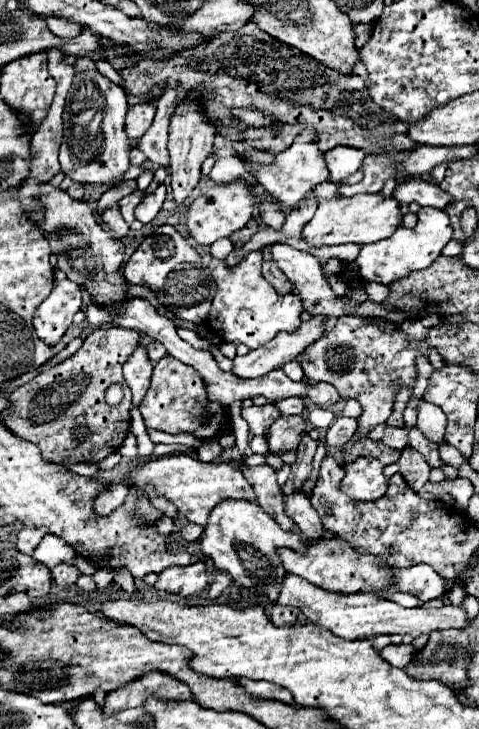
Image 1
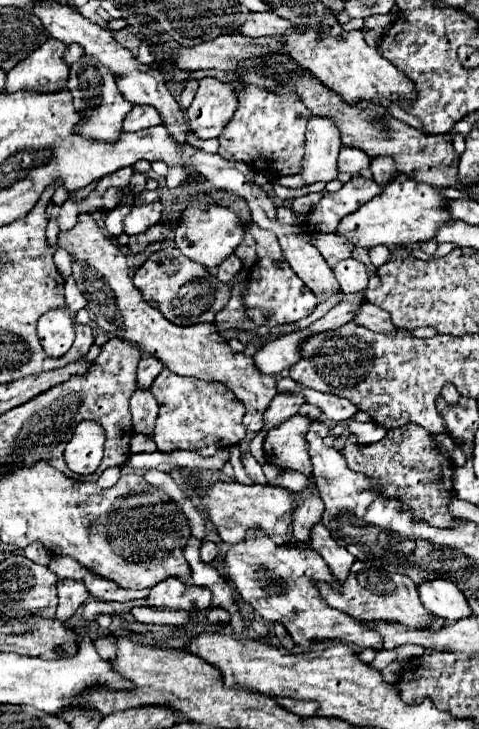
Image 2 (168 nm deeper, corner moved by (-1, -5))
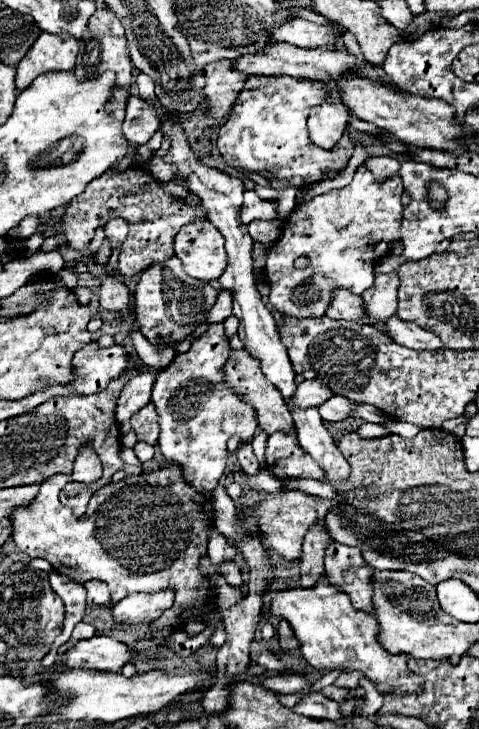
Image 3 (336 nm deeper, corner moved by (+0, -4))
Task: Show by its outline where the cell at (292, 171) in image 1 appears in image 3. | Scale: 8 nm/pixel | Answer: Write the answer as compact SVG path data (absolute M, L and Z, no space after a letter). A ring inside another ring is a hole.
M333 88L331 100L325 100L317 108L311 108L307 128L309 128L309 138L313 144L317 144L323 150L333 150L335 144L341 140L345 126L347 126L347 116L349 110L345 104L341 104L341 98L337 96L337 90Z

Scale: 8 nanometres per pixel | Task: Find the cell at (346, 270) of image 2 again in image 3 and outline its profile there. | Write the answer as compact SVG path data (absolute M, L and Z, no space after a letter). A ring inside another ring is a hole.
M359 166L349 186L299 204L285 220L281 238L267 254L265 276L271 288L269 302L283 316L317 318L325 314L323 310L325 300L329 300L329 284L347 288L353 294L361 294L373 286L375 254L369 250L373 250L373 244L399 240L397 228L403 210L401 194L403 184L399 174L393 174L385 182L377 182L365 166ZM301 254L313 260L309 272L293 268L293 260Z

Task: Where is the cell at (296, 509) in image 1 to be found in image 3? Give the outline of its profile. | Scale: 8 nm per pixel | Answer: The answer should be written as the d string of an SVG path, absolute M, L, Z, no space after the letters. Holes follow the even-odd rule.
M331 542L325 550L325 572L329 572L329 580L333 580L337 588L349 594L355 608L369 612L369 576L373 568L363 560L359 548Z

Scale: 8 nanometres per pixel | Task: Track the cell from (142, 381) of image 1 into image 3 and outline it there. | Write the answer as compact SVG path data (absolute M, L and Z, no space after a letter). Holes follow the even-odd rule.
M149 402L145 408L133 414L131 428L137 434L137 440L143 440L147 444L155 444L159 438L159 416L155 410L155 404Z

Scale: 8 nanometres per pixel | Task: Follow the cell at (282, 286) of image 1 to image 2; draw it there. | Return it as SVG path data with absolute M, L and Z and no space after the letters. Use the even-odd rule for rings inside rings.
M248 223L244 229L256 239L258 257L272 257L272 259L282 257L282 249L280 249L278 237L274 237L274 233L270 233L266 229L258 229L258 225L254 225L254 223Z

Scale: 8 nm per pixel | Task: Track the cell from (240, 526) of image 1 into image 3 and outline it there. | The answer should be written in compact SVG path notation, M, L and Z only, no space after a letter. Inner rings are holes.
M323 574L319 582L311 588L289 586L285 590L275 592L275 598L269 604L269 612L277 618L283 618L291 624L303 658L315 668L337 668L343 666L347 670L359 670L365 678L377 682L381 692L419 692L421 678L407 670L405 654L389 654L377 644L377 626L373 626L373 616L355 610L349 596L333 586Z

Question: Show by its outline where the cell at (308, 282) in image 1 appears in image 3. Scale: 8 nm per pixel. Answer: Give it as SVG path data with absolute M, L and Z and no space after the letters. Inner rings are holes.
M391 316L385 320L385 330L393 342L413 348L413 350L441 350L443 348L441 340L433 332L413 322L403 322L397 316Z

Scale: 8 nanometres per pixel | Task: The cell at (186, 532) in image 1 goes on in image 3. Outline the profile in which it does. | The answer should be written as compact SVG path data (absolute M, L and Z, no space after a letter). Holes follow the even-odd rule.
M223 560L219 564L219 572L223 574L223 578L227 580L227 584L231 586L241 586L241 574L239 574L239 568L233 560Z

